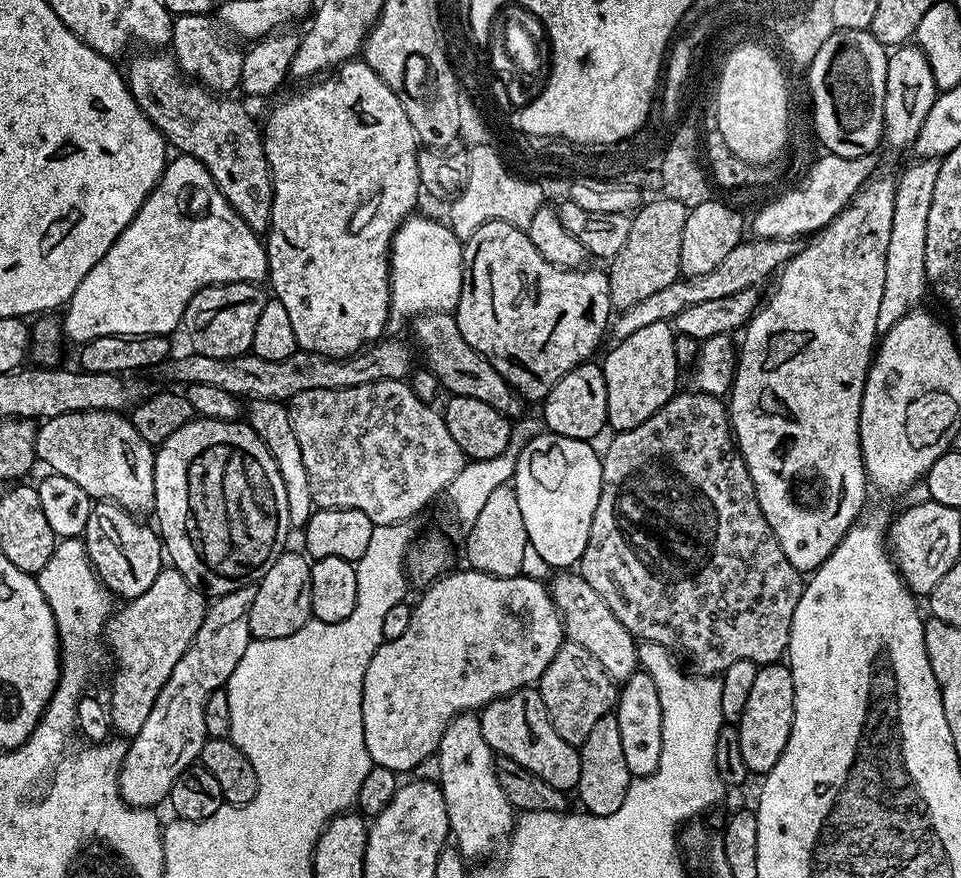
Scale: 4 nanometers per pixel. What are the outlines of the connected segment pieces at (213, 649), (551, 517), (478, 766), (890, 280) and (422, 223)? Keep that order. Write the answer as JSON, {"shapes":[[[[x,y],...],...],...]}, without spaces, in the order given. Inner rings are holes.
{"shapes":[[[[245,586],[225,596],[215,597],[208,604],[208,612],[202,618],[202,626],[198,626],[198,634],[194,634],[186,654],[178,658],[178,666],[170,670],[170,678],[166,678],[166,686],[162,686],[162,694],[158,694],[158,702],[154,702],[154,710],[150,710],[150,718],[146,718],[140,733],[131,737],[128,753],[120,767],[120,797],[132,807],[152,810],[157,807],[155,804],[163,805],[174,786],[174,778],[199,761],[204,741],[209,739],[204,717],[208,696],[227,685],[230,674],[234,674],[234,666],[238,666],[242,654],[246,654],[246,646],[254,638],[250,630],[250,606],[255,593],[255,587]]],[[[547,430],[541,431],[539,436],[530,440],[527,446],[520,452],[520,457],[516,463],[516,475],[514,477],[514,487],[518,494],[518,507],[522,510],[522,522],[526,522],[526,534],[528,535],[528,543],[534,556],[537,556],[544,564],[549,564],[552,570],[568,570],[573,566],[579,565],[582,554],[586,550],[586,542],[590,538],[590,522],[594,522],[594,510],[598,510],[598,498],[602,490],[602,459],[599,451],[592,449],[593,445],[586,440],[578,438],[566,438],[557,432]]],[[[464,712],[450,721],[435,750],[435,760],[440,767],[438,783],[446,802],[448,830],[461,856],[479,861],[491,857],[491,852],[499,853],[512,834],[514,809],[506,794],[502,794],[502,786],[498,786],[494,753],[486,738],[482,738],[476,712]]],[[[920,158],[896,180],[894,194],[894,222],[890,222],[890,246],[886,246],[886,286],[882,290],[882,306],[878,306],[878,329],[881,333],[891,330],[907,312],[913,311],[926,293],[926,218],[930,218],[930,202],[934,198],[934,182],[938,179],[940,160]]],[[[421,214],[404,221],[392,240],[390,279],[392,312],[415,318],[429,312],[452,312],[460,300],[464,281],[464,249],[462,241],[447,223],[427,220]]]]}

